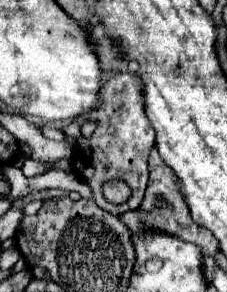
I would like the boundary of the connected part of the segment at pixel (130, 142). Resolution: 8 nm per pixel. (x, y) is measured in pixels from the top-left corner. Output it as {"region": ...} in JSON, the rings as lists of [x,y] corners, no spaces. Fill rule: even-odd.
{"region":[[[128,71],[116,73],[104,83],[100,93],[104,103],[92,115],[92,121],[96,121],[98,127],[86,141],[86,145],[92,151],[88,163],[92,165],[94,175],[90,175],[90,171],[76,171],[76,173],[92,187],[98,207],[102,207],[112,215],[122,215],[126,211],[138,209],[140,201],[144,199],[144,189],[148,185],[148,153],[154,145],[154,129],[148,123],[148,115],[144,113],[144,81],[140,75]],[[114,179],[124,181],[132,191],[128,201],[122,205],[114,205],[104,195],[100,195],[102,185]]]}

